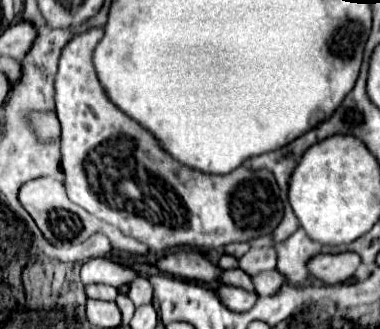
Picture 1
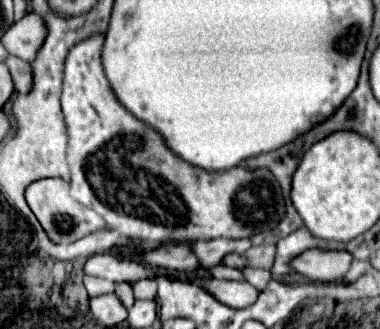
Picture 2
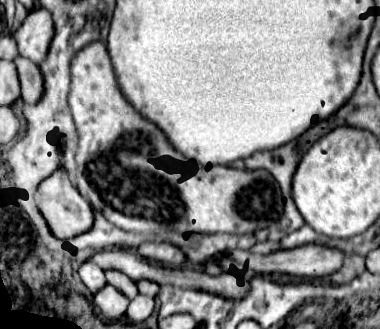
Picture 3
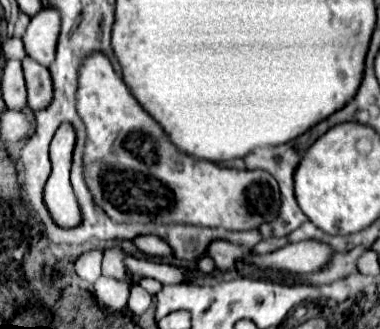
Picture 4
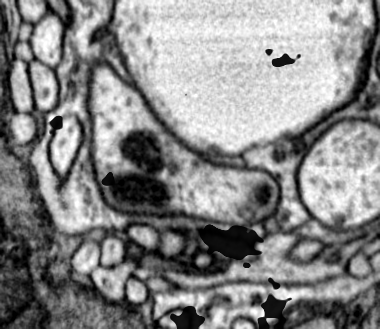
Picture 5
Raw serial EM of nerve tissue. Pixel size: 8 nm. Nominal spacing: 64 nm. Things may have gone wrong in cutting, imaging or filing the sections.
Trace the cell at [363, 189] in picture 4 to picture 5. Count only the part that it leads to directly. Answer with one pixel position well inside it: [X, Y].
[346, 180]

